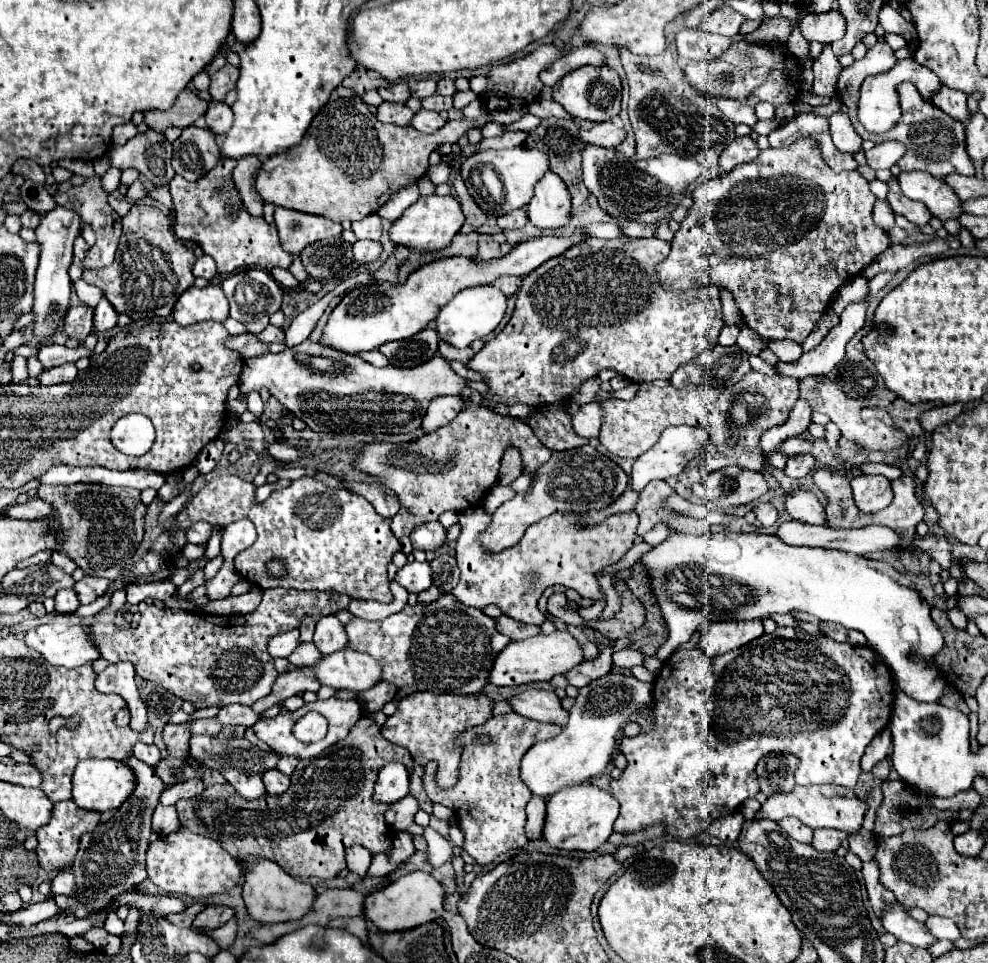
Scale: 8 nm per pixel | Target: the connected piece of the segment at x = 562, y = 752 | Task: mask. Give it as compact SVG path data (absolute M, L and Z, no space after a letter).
M610 672L582 688L576 704L570 708L570 722L560 736L548 742L534 744L522 758L520 778L532 794L548 798L566 786L576 786L604 772L618 744L618 728L628 726L628 716L636 714L638 704L652 702L652 684L640 682L634 676Z

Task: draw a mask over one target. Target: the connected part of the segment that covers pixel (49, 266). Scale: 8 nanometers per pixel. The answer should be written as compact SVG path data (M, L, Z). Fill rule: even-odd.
M56 206L52 212L48 212L42 218L40 228L36 228L38 244L40 244L40 266L36 272L36 284L34 284L34 324L32 334L36 342L46 342L52 338L52 332L58 328L62 318L68 310L72 280L68 276L68 266L72 264L72 244L76 236L82 230L80 216L64 206Z

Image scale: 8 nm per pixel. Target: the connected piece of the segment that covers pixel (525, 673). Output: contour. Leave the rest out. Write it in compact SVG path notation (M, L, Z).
M554 630L552 634L536 634L534 638L520 640L520 642L510 642L508 648L504 648L488 674L488 682L494 686L520 686L520 684L530 684L530 682L548 682L556 674L566 674L574 666L582 662L582 648L578 642L568 634Z

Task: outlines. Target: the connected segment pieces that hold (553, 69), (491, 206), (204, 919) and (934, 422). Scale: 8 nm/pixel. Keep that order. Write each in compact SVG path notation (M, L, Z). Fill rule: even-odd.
M576 46L576 48L566 48L566 52L552 62L546 70L540 72L540 80L546 86L554 86L560 78L564 78L568 72L572 72L574 68L580 66L604 66L604 54L600 54L596 48L592 46Z
M510 148L510 150L484 150L478 154L472 154L470 158L464 160L462 164L462 178L468 186L470 196L474 198L474 202L480 206L482 212L486 212L488 216L504 216L510 214L518 208L524 208L534 194L534 186L536 182L550 170L550 162L548 162L548 154L544 150L538 148ZM476 164L490 164L492 170L496 172L496 176L502 182L502 196L492 196L490 190L486 188L486 184L482 182L480 170Z
M208 906L206 910L202 910L194 922L192 922L192 928L204 932L204 930L214 930L214 928L220 928L224 926L230 918L234 918L234 910L228 908L228 906Z
M944 408L928 410L928 412L924 412L924 416L920 416L918 420L920 420L920 426L922 426L926 432L932 432L932 430L938 428L940 424L944 424Z

